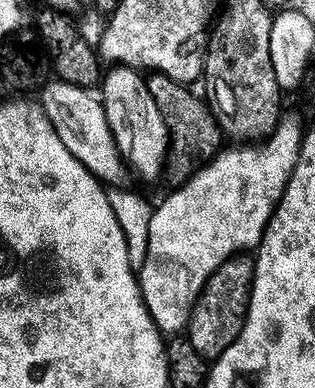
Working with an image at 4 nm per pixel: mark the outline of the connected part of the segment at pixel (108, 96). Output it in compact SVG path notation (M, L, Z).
M125 64L111 65L101 77L100 97L107 124L121 159L146 180L156 179L163 173L167 157L169 132L161 111L151 97L145 75Z

